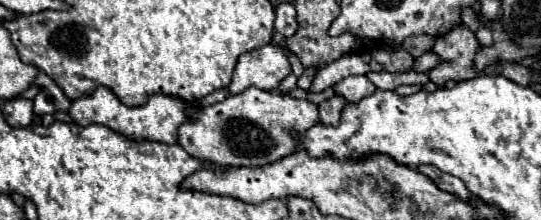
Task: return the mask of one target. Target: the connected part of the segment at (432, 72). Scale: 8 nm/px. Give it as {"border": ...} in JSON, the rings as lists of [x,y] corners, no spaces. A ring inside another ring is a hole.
{"border":[[[457,25],[443,37],[437,37],[433,53],[439,57],[439,63],[427,71],[429,79],[443,87],[447,81],[464,81],[481,75],[482,72],[473,67],[477,49],[479,41],[465,25]]]}

